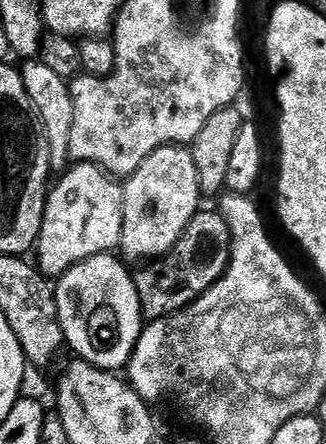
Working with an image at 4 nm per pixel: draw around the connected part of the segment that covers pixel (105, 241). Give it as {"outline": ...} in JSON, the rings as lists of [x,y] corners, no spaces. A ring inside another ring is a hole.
{"outline":[[[74,165],[66,173],[58,184],[55,182],[49,188],[36,244],[36,266],[51,281],[57,280],[65,271],[86,259],[113,252],[122,241],[122,187],[114,184],[117,182],[97,167]]]}

